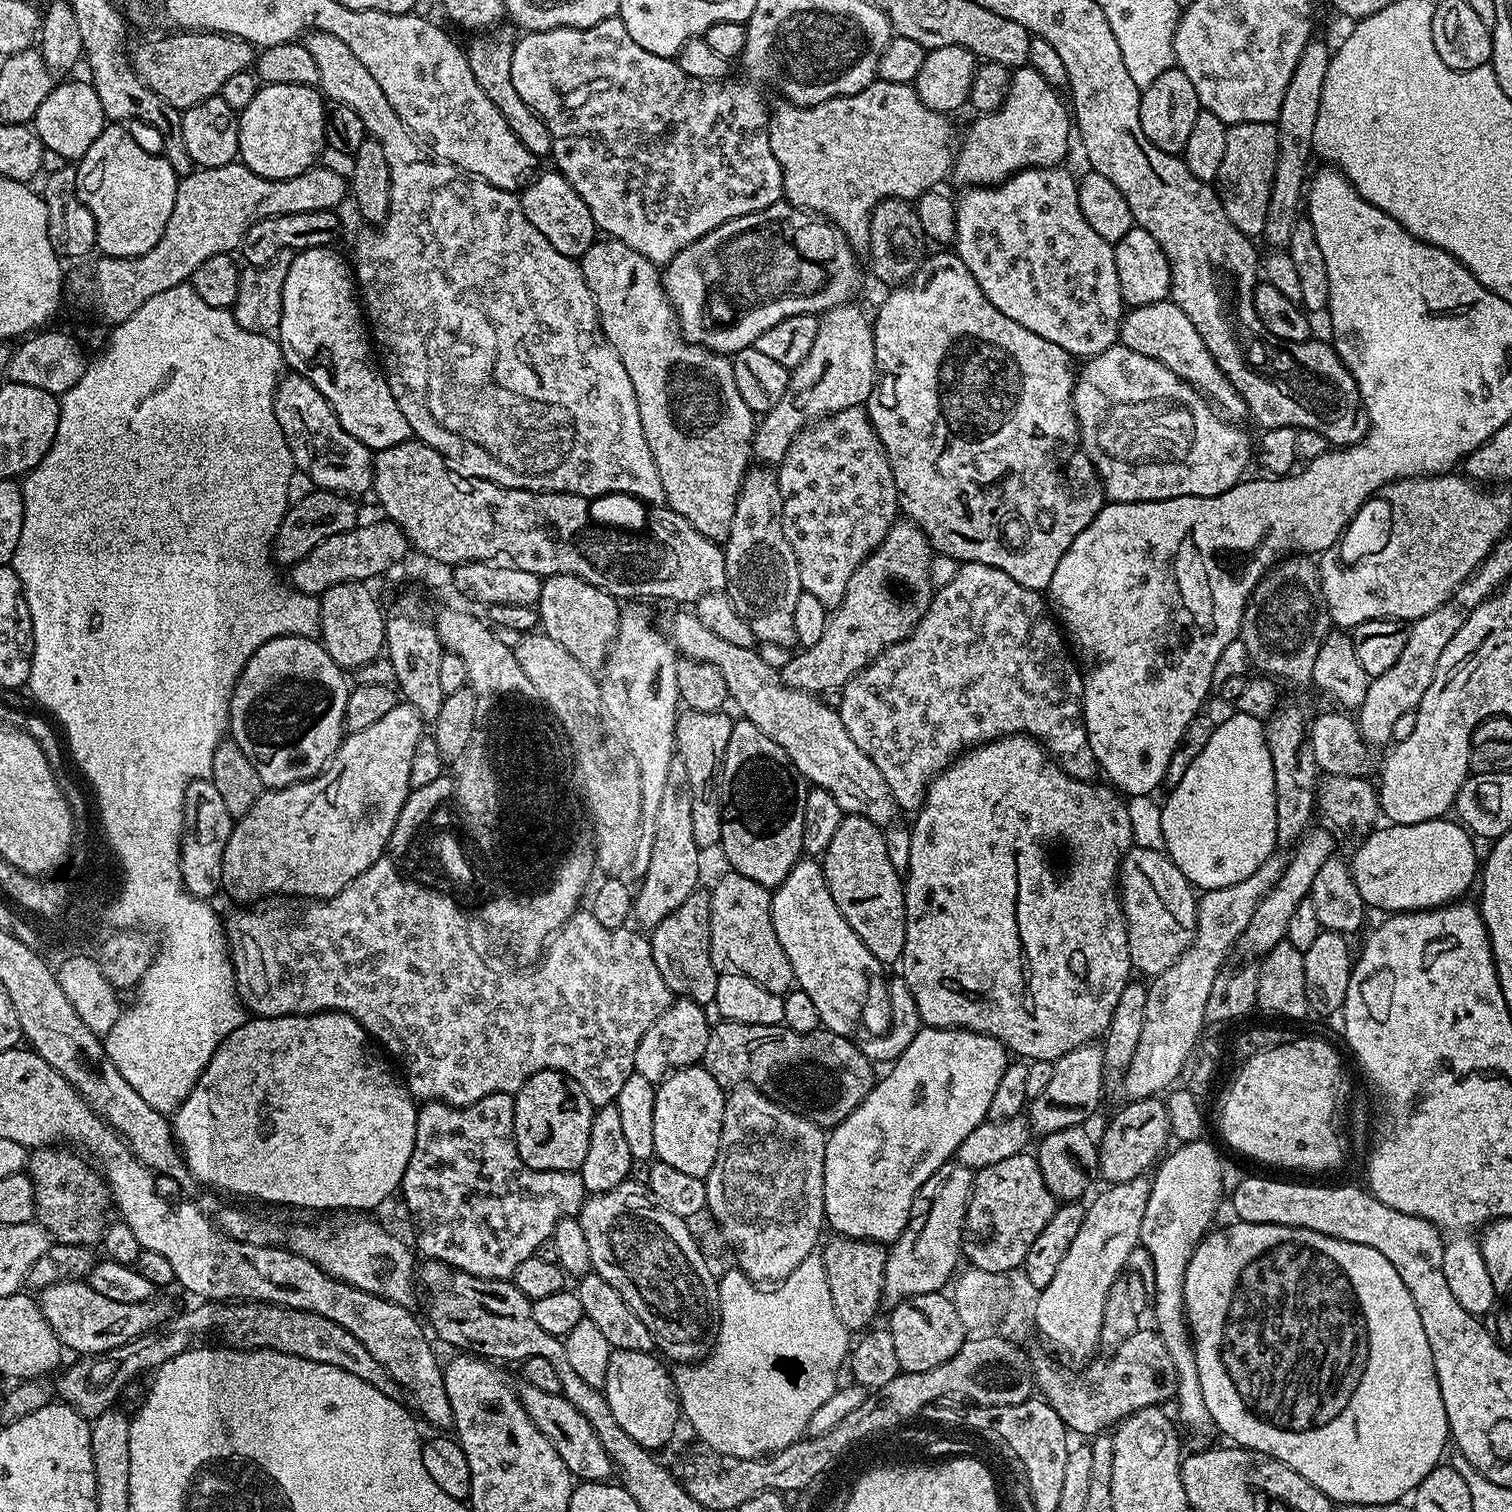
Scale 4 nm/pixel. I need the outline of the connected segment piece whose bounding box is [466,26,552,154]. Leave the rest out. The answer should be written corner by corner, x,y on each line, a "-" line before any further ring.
493,26
481,31
473,35
476,37
466,44
470,70
474,70
474,78
478,81
478,86
482,86
486,98
490,98
494,106
498,106
502,118
506,118
510,130
514,130
522,146
526,146
526,150
533,154
547,153
551,149
552,139
550,130
546,130
546,122
542,122
542,118
538,118
538,114
534,114
534,110
530,110
526,102
522,102
518,90
514,90
514,82
510,82
510,58
514,54
514,46
518,39
517,29
512,26
502,27
504,26

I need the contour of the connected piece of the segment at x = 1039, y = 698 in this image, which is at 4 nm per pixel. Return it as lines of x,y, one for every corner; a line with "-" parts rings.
964,562
957,568
960,569
957,570
956,577
949,584
944,584
941,588
939,585
933,591
930,606
914,631
901,644
891,644
882,653
884,660
896,660
896,664
900,664
900,660
904,660
904,684
900,684
900,676
892,676
892,684
896,684
896,688
912,688
912,696
916,696
916,700
912,700
912,704
920,704
920,708
908,708
908,712
916,712
916,740
924,740
924,732
928,732
928,724
924,724
924,720
928,720
928,716
932,716
932,712
936,712
936,720
940,720
940,724
944,724
944,732
948,732
948,752
952,752
952,748
959,748
961,752
964,752
967,749
998,740
1002,736
1027,734
1047,748
1049,756
1063,768
1066,774
1079,780
1095,781
1098,776
1098,765
1094,758
1094,750
1090,750
1090,742
1084,725
1084,678
1077,661
1073,659
1066,647
1065,637
1062,635
1045,597
1040,592
1035,592
1014,582
1014,578
1010,578
1010,574
1002,574
1002,570
989,564

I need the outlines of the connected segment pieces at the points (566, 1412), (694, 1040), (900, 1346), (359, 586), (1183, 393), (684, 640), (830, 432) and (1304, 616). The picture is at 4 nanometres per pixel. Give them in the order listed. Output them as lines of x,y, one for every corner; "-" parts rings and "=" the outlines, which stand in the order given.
526,1383
519,1385
520,1401
530,1414
530,1422
546,1434
546,1438
558,1450
558,1458
566,1462
566,1466
571,1470
573,1477
580,1482
604,1482
613,1475
614,1465
611,1457
602,1448
598,1440
598,1434
594,1428
582,1415
577,1407
572,1405
566,1397
561,1394
546,1394
546,1390
537,1390
535,1386
=
673,999
660,1017
642,1034
642,1042
638,1042
638,1050
634,1050
634,1066
642,1078
659,1082
665,1080
677,1068
689,1068
692,1064
700,1064
704,1059
706,1042
710,1027
703,1014
703,1004
695,1004
693,1000
=
944,1292
918,1294
891,1305
886,1331
894,1338
894,1351
898,1354
901,1372
934,1370
942,1362
950,1362
966,1339
966,1329
958,1310
952,1304
951,1295
=
355,580
354,582
338,582
336,586
330,586
330,590
321,592
318,599
320,601
320,634
324,649
334,658
334,662
339,668
345,670
359,670
365,664
371,664
385,651
384,647
384,621
386,612
380,609
380,604
376,601
374,593
368,589
367,583
=
1119,342
1102,354
1085,359
1083,364
1084,369
1081,372
1079,369
1072,385
1072,409
1080,427
1078,444
1096,467
1109,501
1126,498
1126,462
1142,462
1144,458
1178,458
1190,462
1190,466
1144,466
1144,486
1148,478
1166,476
1166,500
1183,496
1217,496
1245,479
1248,459
1251,461
1254,456
1253,441
1248,441
1239,423
1221,416
1191,384
1178,378
1174,370
1166,370
1162,362
1146,358
1146,354
1138,354
=
695,611
678,613
666,632
681,657
705,660
722,670
729,697
740,707
739,715
754,722
766,738
774,738
774,742
790,754
790,762
794,762
809,785
834,794
834,802
838,802
840,809
849,816
861,816
881,826
897,819
898,805
890,786
886,786
886,778
882,778
882,770
878,770
850,738
833,705
831,708
823,704
819,695
788,688
774,675
772,668
762,662
756,648
722,642
718,634
706,630
706,626
698,622
=
863,407
847,408
809,424
792,439
788,453
779,465
778,475
784,515
782,526
786,542
794,549
794,558
798,558
801,589
814,594
825,608
834,609
842,602
850,574
854,574
854,570
858,570
866,557
884,541
898,519
892,467
878,434
868,421
867,411
=
1308,554
1284,558
1268,569
1250,594
1244,607
1238,639
1246,646
1253,669
1277,681
1308,684
1314,670
1314,658
1330,631
1328,605
1320,589
1320,569

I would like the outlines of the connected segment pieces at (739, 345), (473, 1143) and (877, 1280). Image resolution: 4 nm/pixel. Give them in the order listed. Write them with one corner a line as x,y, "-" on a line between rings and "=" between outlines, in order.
787,202
722,222
710,234
690,242
669,264
663,265
664,292
676,311
684,339
712,352
731,354
753,347
758,334
778,326
782,318
798,314
823,314
853,299
860,284
857,253
830,220
=
495,1092
465,1108
454,1108
443,1102
424,1102
419,1105
416,1113
416,1137
414,1138
414,1154
410,1154
410,1162
406,1166
406,1174
402,1185
404,1204
416,1223
416,1244
420,1247
419,1255
429,1260
440,1260
466,1274
476,1275
482,1279
511,1281
512,1276
526,1262
526,1258
535,1256
542,1242
551,1240
556,1223
565,1218
576,1218
580,1215
580,1207
584,1204
586,1193
579,1171
575,1172
539,1172
528,1168
516,1149
514,1134
514,1106
516,1101
513,1093
=
836,1236
826,1244
823,1245
822,1255
830,1298
834,1298
834,1314
838,1314
838,1322
842,1322
849,1333
859,1333
871,1325
868,1323
882,1305
884,1267
888,1257
885,1245
874,1244
871,1240
849,1240
847,1236

